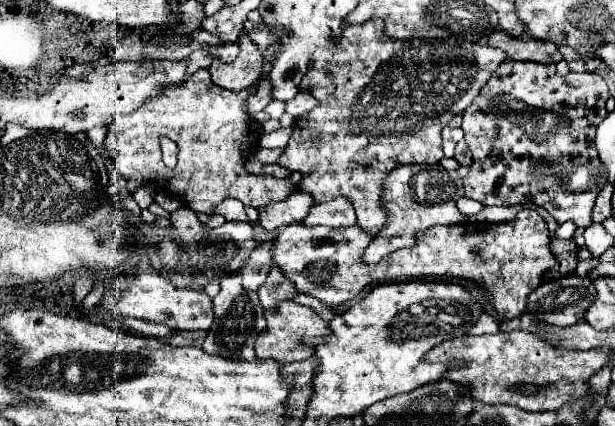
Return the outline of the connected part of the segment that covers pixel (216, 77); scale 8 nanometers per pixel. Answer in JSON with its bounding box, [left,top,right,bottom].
[209,35,265,89]

